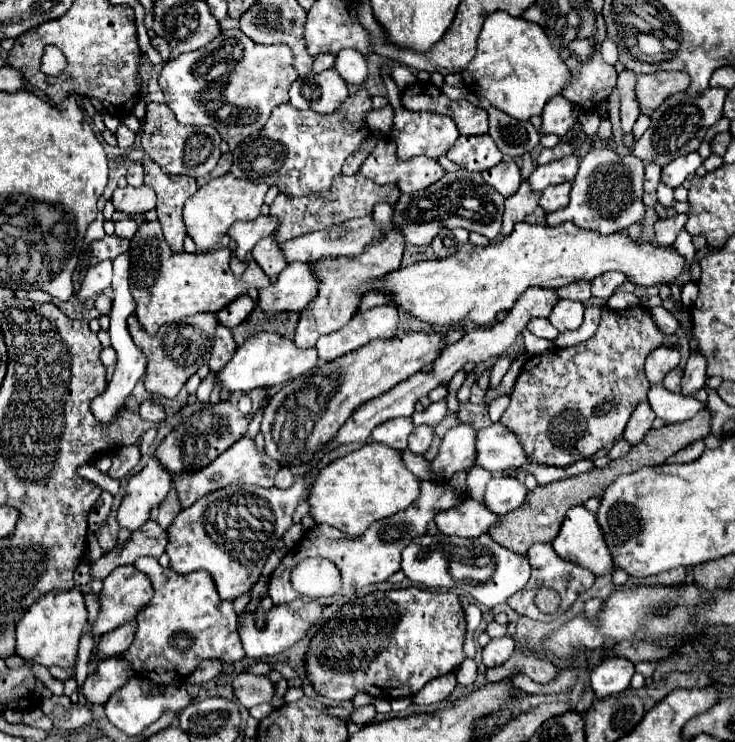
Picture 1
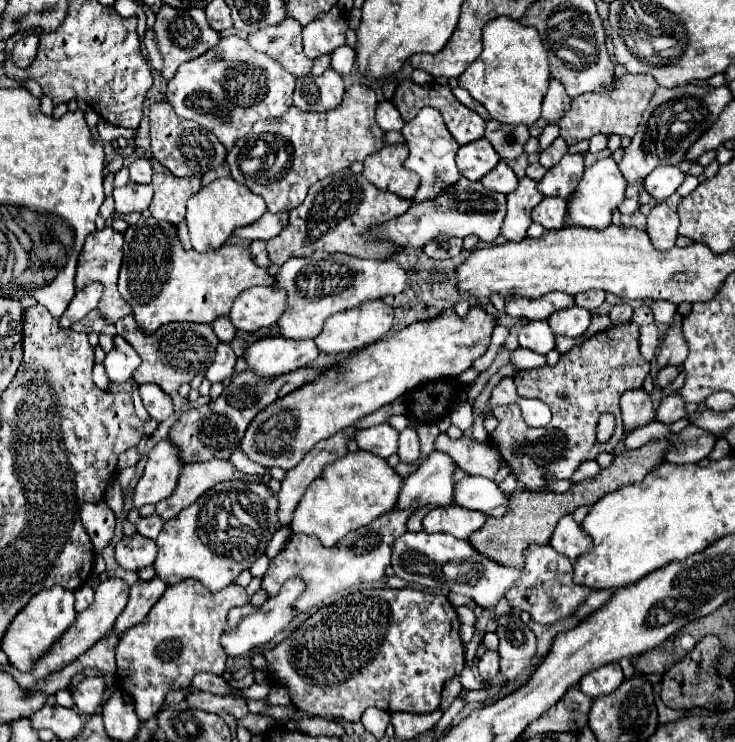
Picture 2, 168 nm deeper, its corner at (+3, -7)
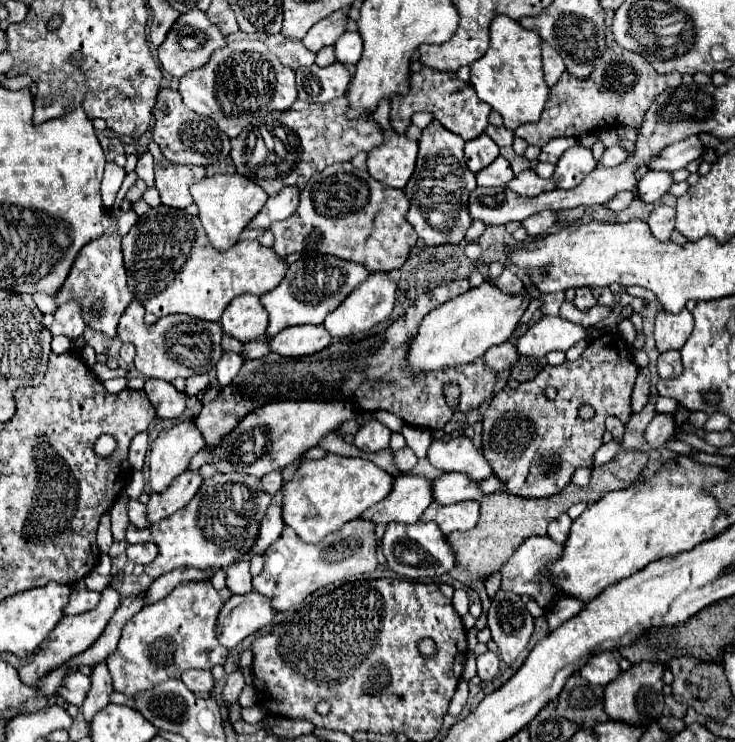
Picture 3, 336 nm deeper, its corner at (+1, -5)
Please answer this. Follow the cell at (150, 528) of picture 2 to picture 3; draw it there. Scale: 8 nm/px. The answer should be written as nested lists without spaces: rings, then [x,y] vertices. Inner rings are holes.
[[[130,499],[128,501],[128,517],[130,517],[130,523],[136,525],[136,527],[148,527],[150,523],[146,523],[146,515],[144,515],[144,505],[136,499]]]

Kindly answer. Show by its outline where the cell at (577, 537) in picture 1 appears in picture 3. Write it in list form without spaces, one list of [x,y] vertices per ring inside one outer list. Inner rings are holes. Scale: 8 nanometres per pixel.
[[[562,513],[560,517],[556,517],[556,519],[548,525],[548,535],[550,535],[554,541],[564,543],[564,541],[568,539],[570,525],[572,525],[572,519],[568,517],[568,513]]]

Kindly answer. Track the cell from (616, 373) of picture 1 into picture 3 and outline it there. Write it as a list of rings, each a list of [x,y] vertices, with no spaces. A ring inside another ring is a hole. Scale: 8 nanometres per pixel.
[[[618,331],[602,333],[600,337],[592,339],[586,351],[576,361],[564,361],[562,365],[546,365],[536,379],[528,383],[520,383],[516,389],[504,387],[492,399],[488,411],[484,413],[484,431],[482,431],[482,455],[492,467],[492,473],[504,483],[506,493],[518,497],[552,497],[560,493],[572,479],[578,467],[594,467],[594,453],[602,447],[602,435],[606,431],[604,419],[606,415],[614,415],[628,423],[632,409],[630,409],[630,395],[638,375],[638,367],[630,361],[630,351]],[[546,387],[556,389],[556,397],[548,399],[544,395]],[[580,405],[592,405],[596,415],[590,421],[580,419],[578,409]]]

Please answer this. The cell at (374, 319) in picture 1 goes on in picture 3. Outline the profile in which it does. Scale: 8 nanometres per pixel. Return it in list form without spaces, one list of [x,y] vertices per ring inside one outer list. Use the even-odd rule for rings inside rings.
[[[384,271],[370,273],[370,277],[366,281],[362,281],[362,285],[358,285],[354,289],[354,293],[350,293],[346,297],[346,301],[342,301],[342,305],[326,317],[324,327],[330,331],[332,337],[348,337],[358,331],[368,331],[370,327],[374,327],[376,323],[380,323],[392,315],[394,301],[396,301],[396,281],[392,281],[388,277],[388,273],[384,273]]]

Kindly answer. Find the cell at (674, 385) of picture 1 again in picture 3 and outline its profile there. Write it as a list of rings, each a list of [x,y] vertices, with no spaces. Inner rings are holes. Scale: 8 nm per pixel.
[[[666,351],[666,353],[660,353],[656,367],[658,367],[658,375],[660,375],[662,379],[678,377],[678,373],[682,373],[680,351]]]

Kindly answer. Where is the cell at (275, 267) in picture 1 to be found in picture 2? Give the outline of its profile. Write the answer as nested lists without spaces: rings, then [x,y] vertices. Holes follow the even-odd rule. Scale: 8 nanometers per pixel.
[[[252,241],[250,243],[250,253],[252,253],[252,259],[258,267],[264,267],[268,269],[272,263],[270,263],[270,257],[268,257],[268,251],[266,251],[266,243],[260,243],[260,241]]]

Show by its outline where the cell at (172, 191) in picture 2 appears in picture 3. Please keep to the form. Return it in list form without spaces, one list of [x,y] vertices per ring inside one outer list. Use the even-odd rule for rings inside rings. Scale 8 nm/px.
[[[154,141],[148,143],[148,151],[154,157],[156,189],[162,197],[162,203],[168,207],[186,209],[192,203],[192,195],[190,195],[188,187],[194,181],[200,181],[206,175],[206,169],[170,163],[166,157],[162,157],[162,153]]]

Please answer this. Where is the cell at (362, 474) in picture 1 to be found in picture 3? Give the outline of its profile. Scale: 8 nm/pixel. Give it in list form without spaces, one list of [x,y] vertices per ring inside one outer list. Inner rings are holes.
[[[328,453],[324,459],[304,461],[296,469],[294,477],[282,485],[282,519],[288,527],[296,531],[296,535],[302,541],[314,543],[326,537],[328,533],[338,531],[344,523],[358,519],[370,505],[382,501],[390,493],[390,489],[392,489],[392,477],[380,467],[376,467],[372,461],[360,457],[338,457]]]

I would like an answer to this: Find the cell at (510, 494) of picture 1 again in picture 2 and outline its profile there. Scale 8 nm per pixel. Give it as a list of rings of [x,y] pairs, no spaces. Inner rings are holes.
[[[466,477],[454,485],[454,501],[460,507],[482,511],[490,517],[504,517],[508,511],[508,495],[486,477]]]

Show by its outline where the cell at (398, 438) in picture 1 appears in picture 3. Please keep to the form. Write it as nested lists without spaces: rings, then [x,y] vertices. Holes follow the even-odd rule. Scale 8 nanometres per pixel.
[[[368,421],[364,423],[358,433],[354,435],[354,445],[364,451],[364,453],[374,453],[374,451],[382,451],[388,447],[390,443],[390,435],[392,431],[388,427],[384,427],[380,421]]]

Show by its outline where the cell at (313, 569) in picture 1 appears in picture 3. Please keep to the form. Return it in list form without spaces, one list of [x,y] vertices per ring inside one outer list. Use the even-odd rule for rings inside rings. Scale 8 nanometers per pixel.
[[[250,591],[246,595],[232,595],[218,613],[216,637],[226,649],[234,649],[250,633],[264,629],[274,619],[270,599]]]

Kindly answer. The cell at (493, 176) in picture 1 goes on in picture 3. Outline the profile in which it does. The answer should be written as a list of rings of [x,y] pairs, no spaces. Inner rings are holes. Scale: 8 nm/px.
[[[500,155],[496,161],[492,161],[488,167],[484,167],[480,173],[476,173],[476,181],[480,187],[496,187],[496,185],[506,185],[512,179],[512,169],[510,163]]]

